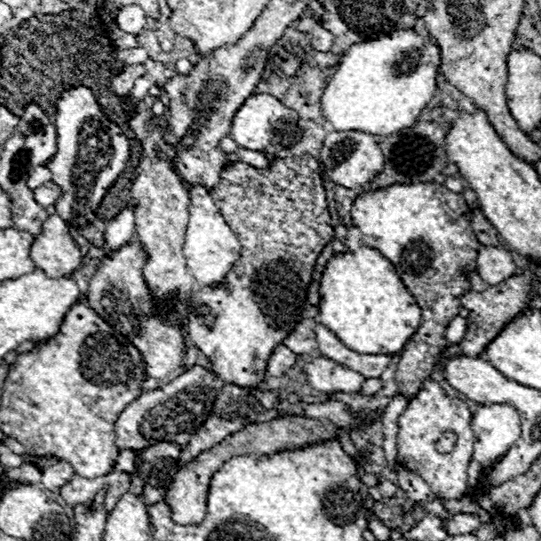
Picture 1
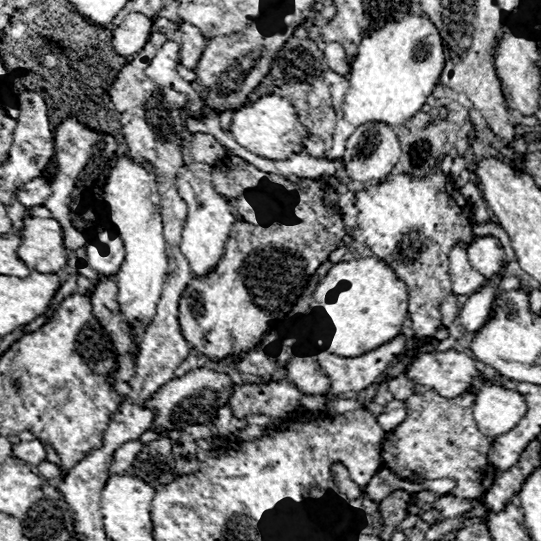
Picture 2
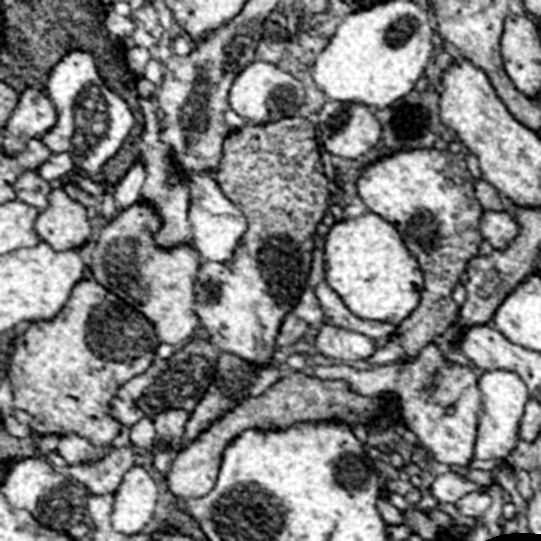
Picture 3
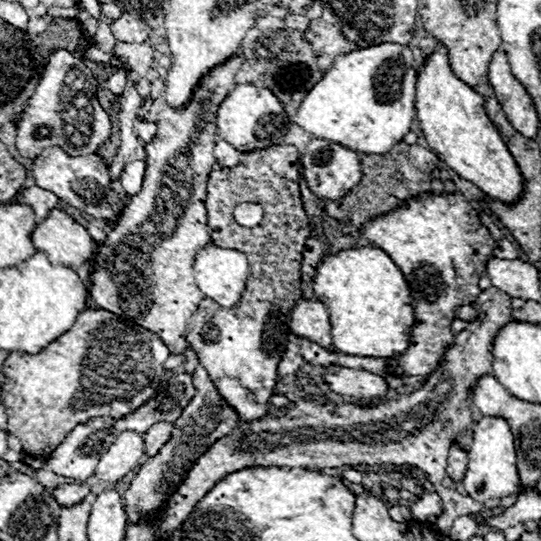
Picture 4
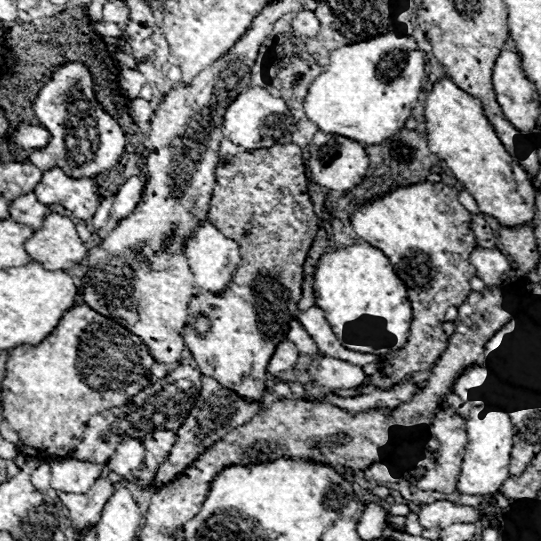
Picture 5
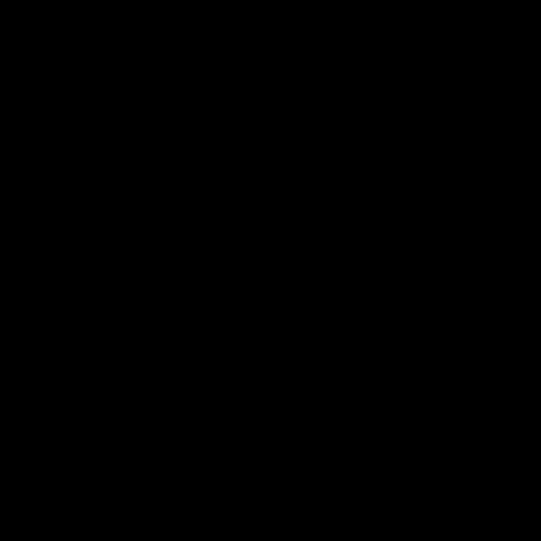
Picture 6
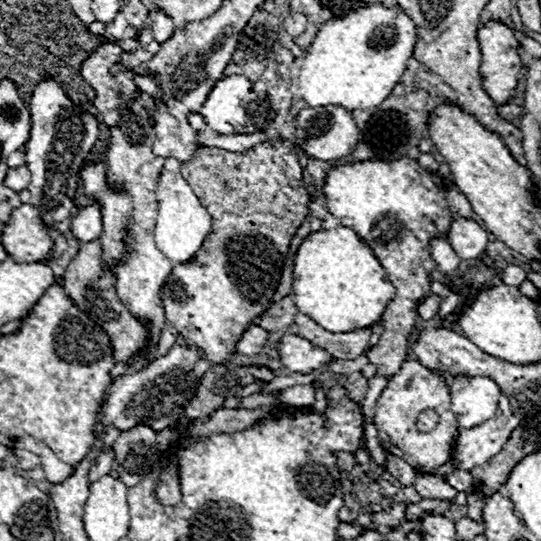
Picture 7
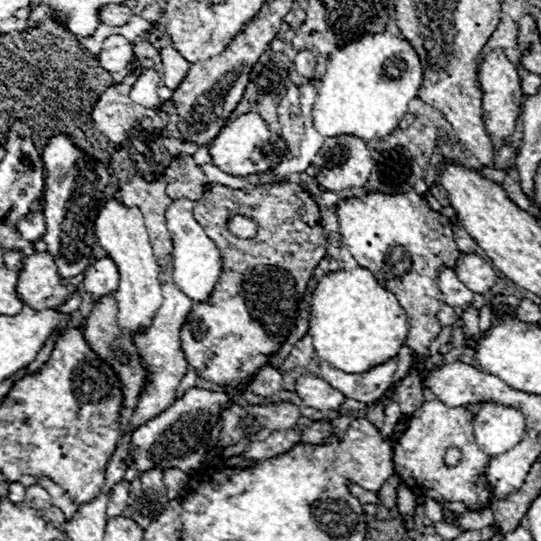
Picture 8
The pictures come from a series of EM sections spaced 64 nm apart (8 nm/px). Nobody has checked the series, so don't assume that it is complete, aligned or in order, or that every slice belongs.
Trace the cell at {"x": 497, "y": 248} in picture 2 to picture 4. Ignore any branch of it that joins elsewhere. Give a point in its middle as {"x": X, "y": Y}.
{"x": 516, "y": 276}

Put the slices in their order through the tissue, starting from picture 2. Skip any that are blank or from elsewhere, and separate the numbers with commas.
2, 8, 7, 1, 3, 5, 4

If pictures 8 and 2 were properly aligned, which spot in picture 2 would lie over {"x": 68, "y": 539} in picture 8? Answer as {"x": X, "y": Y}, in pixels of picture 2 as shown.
{"x": 62, "y": 497}

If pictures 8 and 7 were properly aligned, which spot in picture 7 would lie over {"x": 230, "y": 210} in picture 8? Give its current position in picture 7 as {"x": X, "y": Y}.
{"x": 218, "y": 170}

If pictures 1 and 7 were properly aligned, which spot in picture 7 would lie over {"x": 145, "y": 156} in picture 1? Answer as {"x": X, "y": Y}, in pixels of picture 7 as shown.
{"x": 119, "y": 140}

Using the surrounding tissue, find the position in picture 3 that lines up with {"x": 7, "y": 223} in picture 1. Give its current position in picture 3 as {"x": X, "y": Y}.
{"x": 7, "y": 197}

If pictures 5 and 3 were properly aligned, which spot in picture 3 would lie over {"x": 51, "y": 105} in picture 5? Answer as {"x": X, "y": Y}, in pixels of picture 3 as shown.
{"x": 59, "y": 84}

